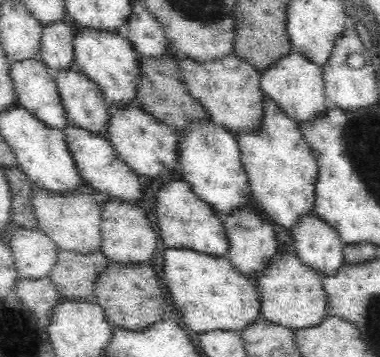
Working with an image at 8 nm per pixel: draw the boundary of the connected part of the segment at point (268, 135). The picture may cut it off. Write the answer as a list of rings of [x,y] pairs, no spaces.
[[[263,94],[262,119],[256,129],[252,131],[239,131],[235,138],[240,150],[240,159],[244,166],[250,191],[250,200],[256,210],[272,224],[277,223],[287,229],[301,216],[313,213],[313,201],[315,201],[315,185],[318,180],[317,163],[309,146],[304,141],[303,135],[298,129],[298,122],[285,114],[277,103]]]

